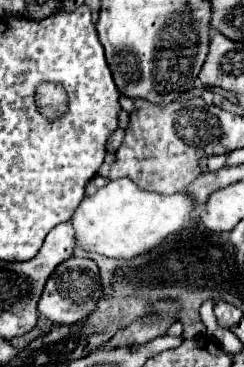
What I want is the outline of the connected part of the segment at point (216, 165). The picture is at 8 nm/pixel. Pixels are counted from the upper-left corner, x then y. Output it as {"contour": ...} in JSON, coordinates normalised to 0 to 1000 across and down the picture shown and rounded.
{"contour":[[[902,420],[902,425],[836,425],[828,436],[820,436],[820,452],[828,452],[828,469],[885,469],[885,463],[902,463],[918,447],[926,447],[926,431],[934,431],[934,420]]]}

